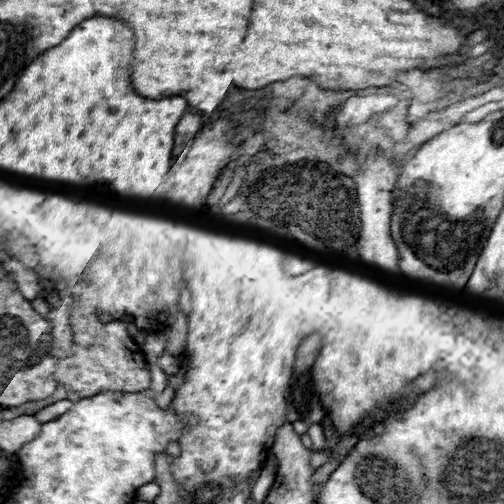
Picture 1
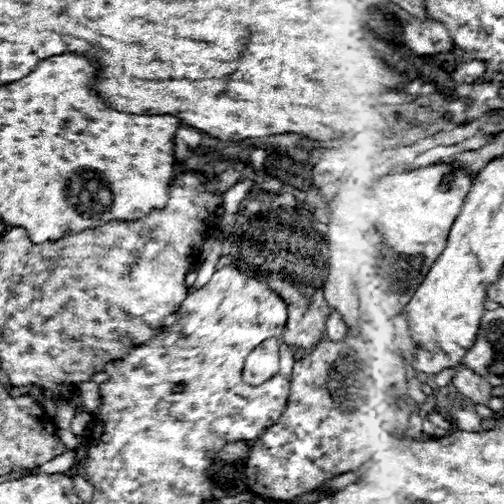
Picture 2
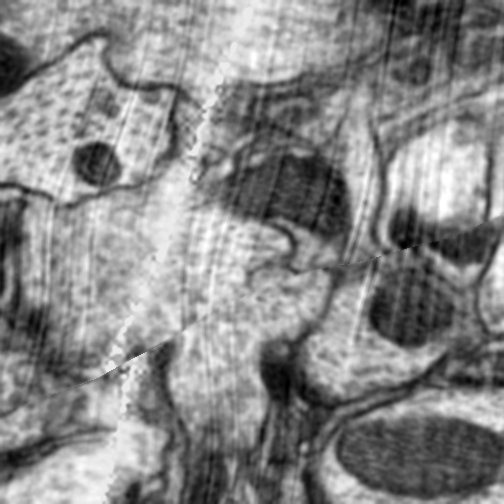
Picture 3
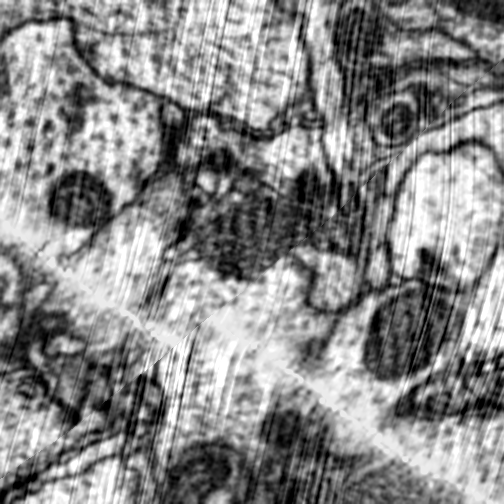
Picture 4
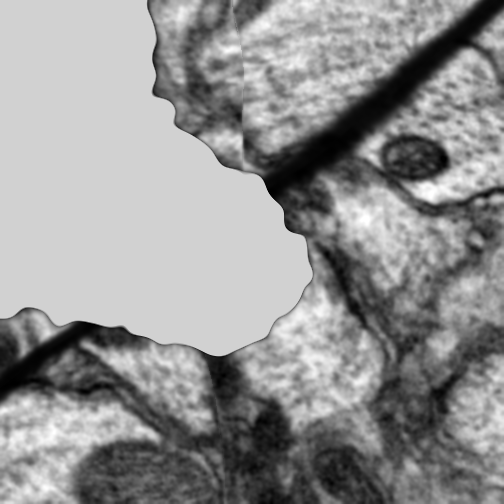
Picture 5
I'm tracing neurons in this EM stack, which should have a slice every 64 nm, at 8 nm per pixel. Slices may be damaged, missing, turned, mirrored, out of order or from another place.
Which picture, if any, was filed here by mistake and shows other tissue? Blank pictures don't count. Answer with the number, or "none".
none

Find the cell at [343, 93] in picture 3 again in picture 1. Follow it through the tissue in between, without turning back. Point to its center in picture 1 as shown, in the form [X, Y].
[357, 110]

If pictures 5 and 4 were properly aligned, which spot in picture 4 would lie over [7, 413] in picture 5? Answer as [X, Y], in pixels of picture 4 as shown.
[503, 437]

